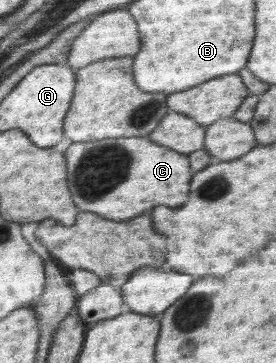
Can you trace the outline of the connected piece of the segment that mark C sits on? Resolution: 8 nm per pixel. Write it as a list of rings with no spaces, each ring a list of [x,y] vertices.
[[[147,137],[110,138],[100,141],[73,143],[64,152],[64,157],[66,157],[66,164],[68,164],[68,166],[66,166],[66,168],[68,168],[68,188],[70,188],[70,194],[72,194],[74,202],[78,204],[78,208],[80,208],[82,212],[96,212],[96,214],[100,214],[100,216],[104,216],[104,218],[110,218],[110,220],[118,220],[118,222],[120,222],[120,220],[130,220],[130,218],[134,218],[134,216],[138,216],[138,214],[144,214],[146,210],[150,210],[150,208],[154,208],[154,206],[160,206],[160,204],[164,204],[164,206],[180,206],[180,204],[186,202],[188,192],[190,192],[188,182],[192,180],[192,172],[190,172],[188,155],[165,148],[164,146],[159,146],[151,142]]]

